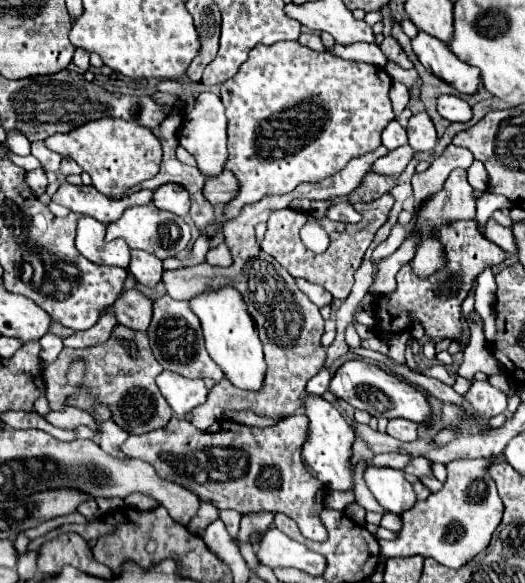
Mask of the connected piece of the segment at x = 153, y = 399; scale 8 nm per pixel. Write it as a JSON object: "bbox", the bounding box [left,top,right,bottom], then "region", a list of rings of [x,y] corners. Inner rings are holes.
{"bbox":[43,324,173,434],"region":[[[117,324],[111,338],[105,344],[97,344],[83,350],[63,348],[53,364],[47,366],[43,380],[47,384],[47,400],[51,410],[63,410],[65,398],[73,394],[73,386],[67,382],[67,370],[75,360],[85,362],[85,386],[91,394],[113,410],[113,420],[129,434],[145,434],[163,428],[173,416],[171,406],[161,396],[155,376],[163,372],[161,364],[155,360],[145,332],[131,332],[129,328]]]}

